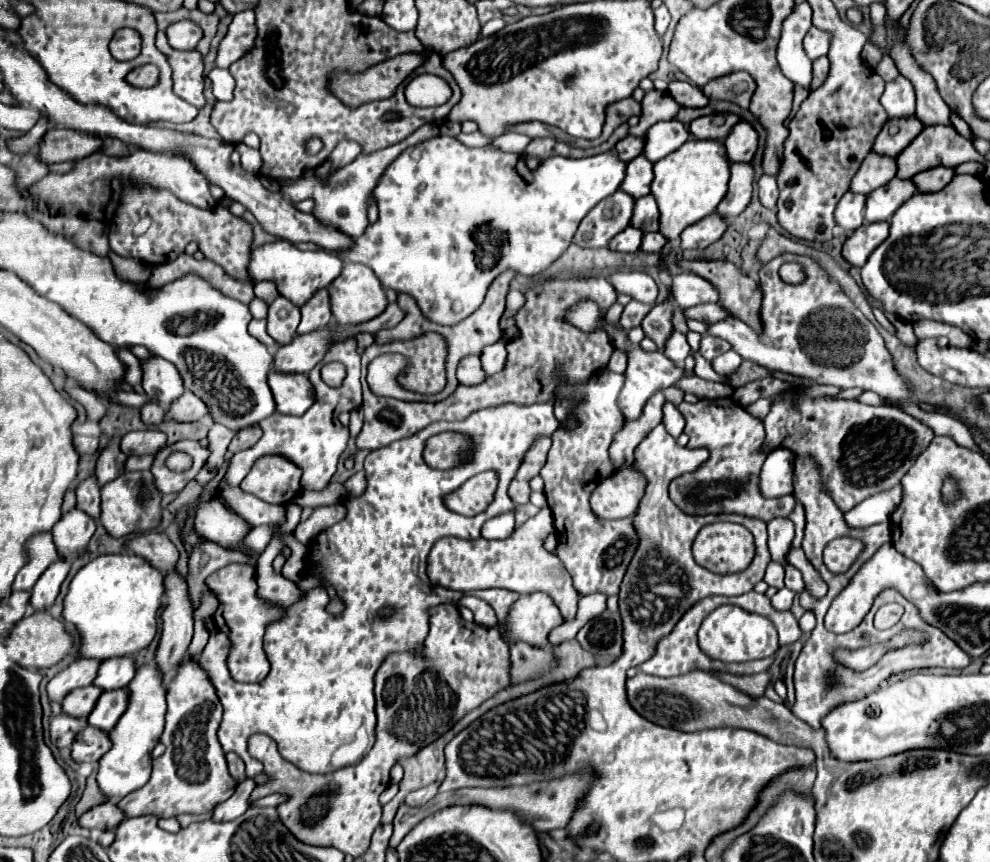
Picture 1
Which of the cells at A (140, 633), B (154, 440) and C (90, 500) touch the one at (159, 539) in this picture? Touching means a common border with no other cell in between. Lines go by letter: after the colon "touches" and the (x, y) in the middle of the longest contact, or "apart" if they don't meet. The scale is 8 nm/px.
A: touches (147, 561)
B: apart
C: apart

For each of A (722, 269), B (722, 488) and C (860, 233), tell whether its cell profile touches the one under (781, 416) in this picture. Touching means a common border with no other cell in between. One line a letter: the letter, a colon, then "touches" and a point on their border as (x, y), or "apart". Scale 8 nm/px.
A: apart
B: touches (737, 403)
C: apart

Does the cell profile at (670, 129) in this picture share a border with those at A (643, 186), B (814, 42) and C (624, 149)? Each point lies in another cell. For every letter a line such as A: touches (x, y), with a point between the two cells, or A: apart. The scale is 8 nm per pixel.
A: touches (647, 158)
B: apart
C: touches (644, 146)

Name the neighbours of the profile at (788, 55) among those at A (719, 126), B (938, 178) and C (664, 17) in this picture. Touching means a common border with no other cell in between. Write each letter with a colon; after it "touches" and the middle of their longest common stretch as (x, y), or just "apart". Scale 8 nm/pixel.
A: apart
B: apart
C: apart

